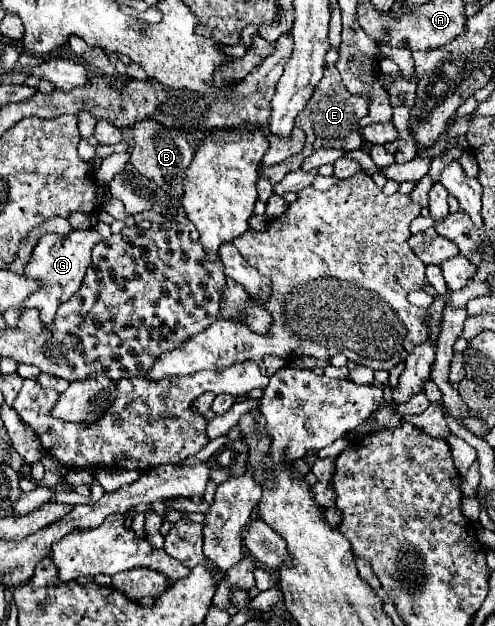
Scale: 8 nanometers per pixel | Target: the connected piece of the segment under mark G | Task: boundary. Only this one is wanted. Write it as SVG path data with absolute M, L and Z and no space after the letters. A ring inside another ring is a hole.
M95 228L89 230L71 230L69 236L57 236L57 234L45 234L39 238L31 262L25 268L25 276L41 280L43 288L41 292L31 294L25 300L27 308L37 308L41 312L41 320L45 324L49 324L59 308L59 304L67 302L81 286L83 278L85 278L85 270L89 268L91 262L91 250L97 242L101 242L101 234Z

